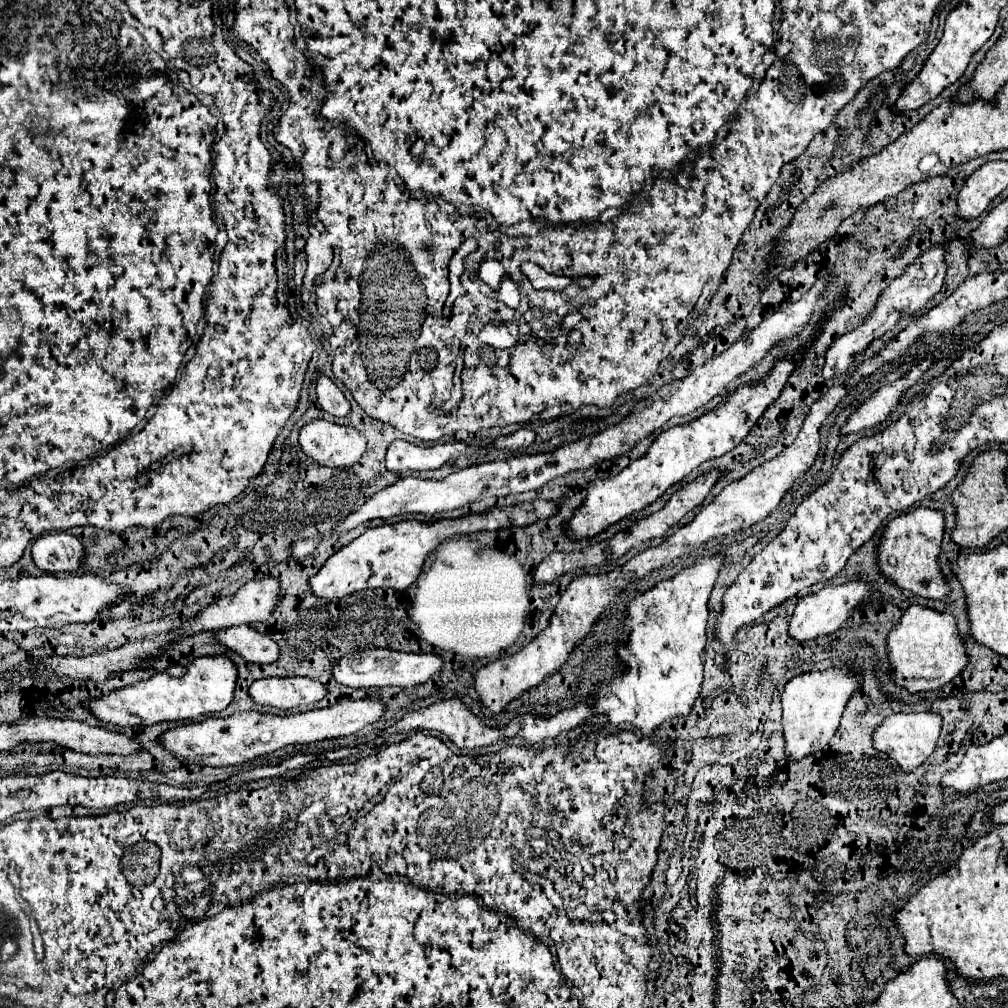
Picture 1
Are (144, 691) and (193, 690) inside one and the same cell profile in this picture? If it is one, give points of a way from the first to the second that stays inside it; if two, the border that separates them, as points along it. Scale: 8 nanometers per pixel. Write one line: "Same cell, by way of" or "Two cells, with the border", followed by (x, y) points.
Same cell, by way of (169, 689)

